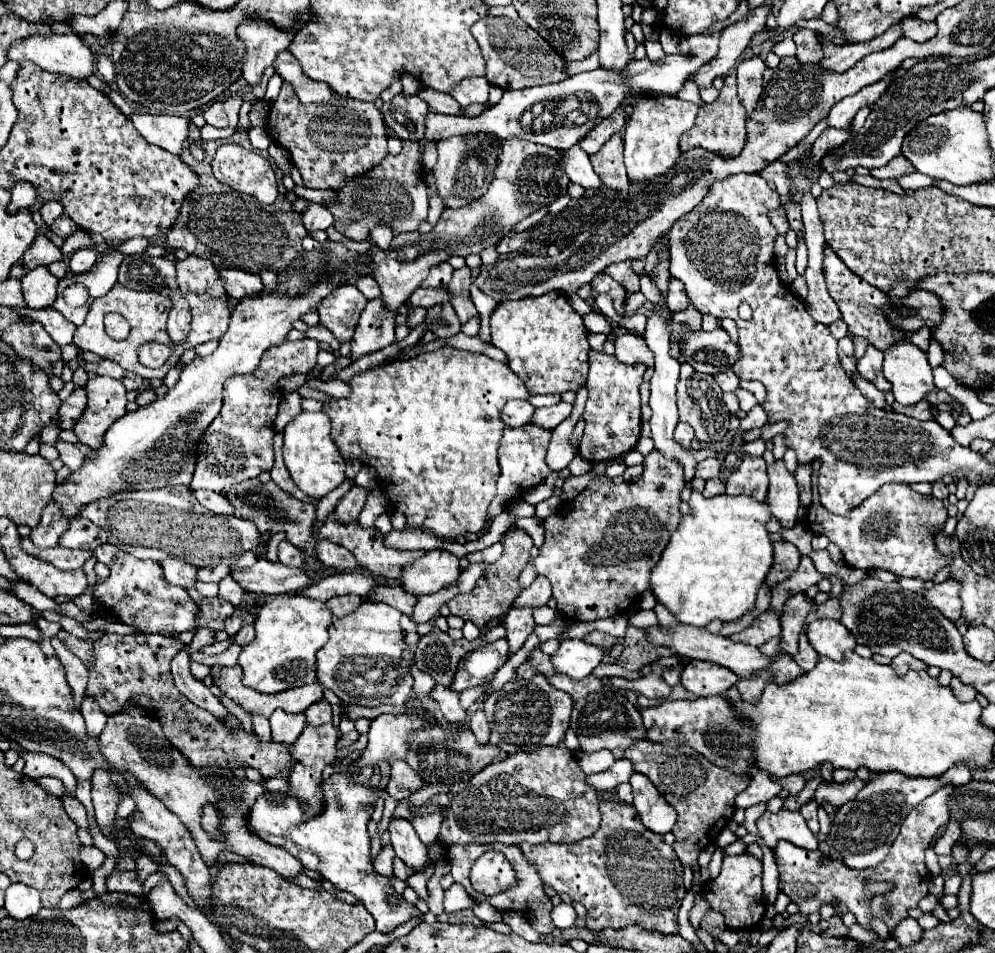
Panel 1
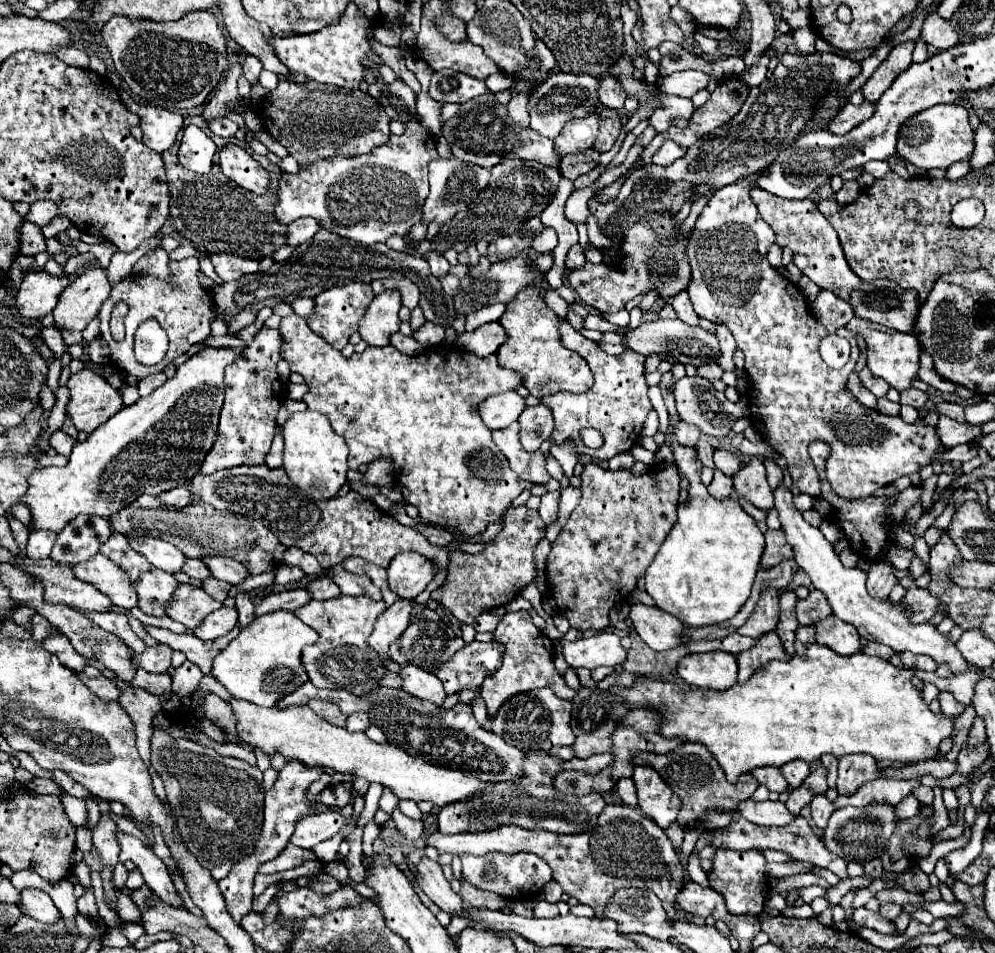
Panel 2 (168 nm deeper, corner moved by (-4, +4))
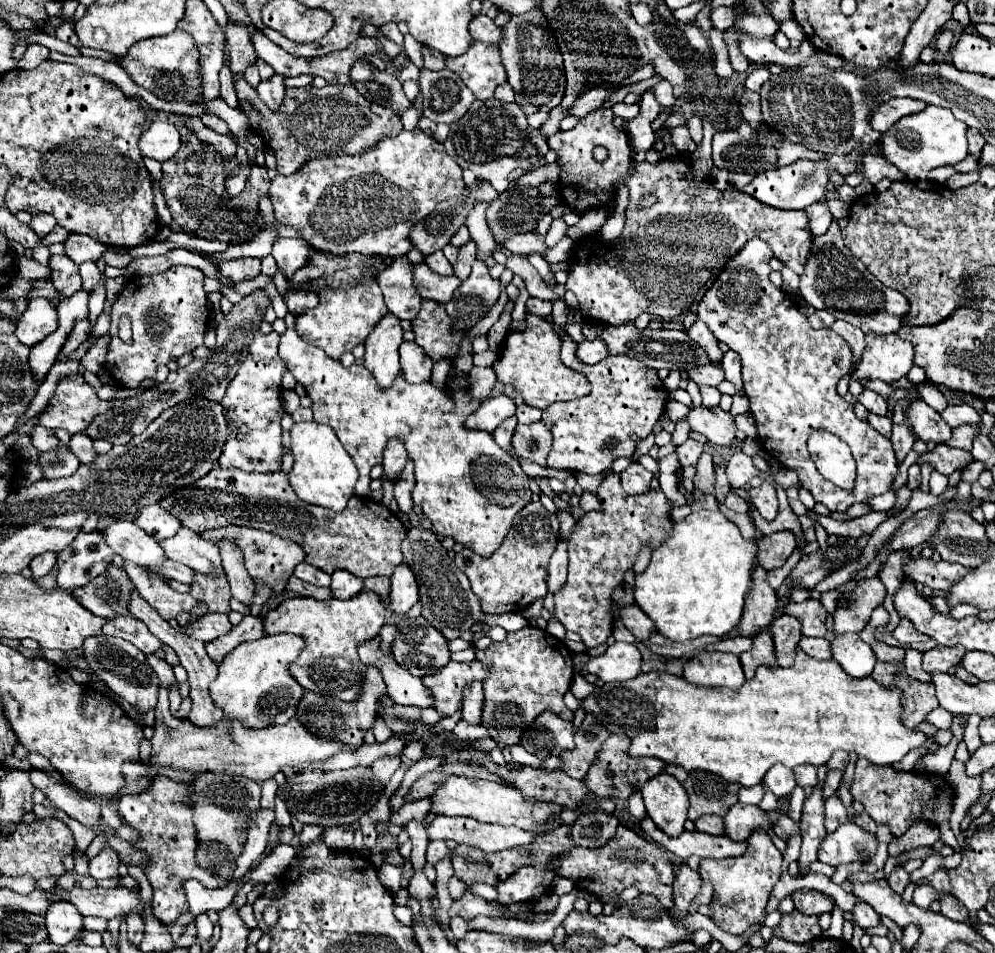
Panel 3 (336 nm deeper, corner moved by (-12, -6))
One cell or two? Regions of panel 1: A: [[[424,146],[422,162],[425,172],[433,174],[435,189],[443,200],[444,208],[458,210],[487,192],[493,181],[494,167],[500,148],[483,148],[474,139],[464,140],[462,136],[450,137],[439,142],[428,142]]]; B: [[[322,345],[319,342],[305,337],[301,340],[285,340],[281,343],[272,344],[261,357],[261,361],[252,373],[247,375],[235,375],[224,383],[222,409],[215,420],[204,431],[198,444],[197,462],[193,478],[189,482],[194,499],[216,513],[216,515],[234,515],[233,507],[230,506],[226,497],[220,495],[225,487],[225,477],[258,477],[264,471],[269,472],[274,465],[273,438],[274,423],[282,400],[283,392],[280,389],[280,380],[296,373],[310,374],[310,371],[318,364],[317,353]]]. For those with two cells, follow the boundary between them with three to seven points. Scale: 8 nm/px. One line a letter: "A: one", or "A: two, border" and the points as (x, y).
A: two, border (436, 142), (437, 156), (430, 172)
B: two, border (192, 490), (211, 489), (219, 492)

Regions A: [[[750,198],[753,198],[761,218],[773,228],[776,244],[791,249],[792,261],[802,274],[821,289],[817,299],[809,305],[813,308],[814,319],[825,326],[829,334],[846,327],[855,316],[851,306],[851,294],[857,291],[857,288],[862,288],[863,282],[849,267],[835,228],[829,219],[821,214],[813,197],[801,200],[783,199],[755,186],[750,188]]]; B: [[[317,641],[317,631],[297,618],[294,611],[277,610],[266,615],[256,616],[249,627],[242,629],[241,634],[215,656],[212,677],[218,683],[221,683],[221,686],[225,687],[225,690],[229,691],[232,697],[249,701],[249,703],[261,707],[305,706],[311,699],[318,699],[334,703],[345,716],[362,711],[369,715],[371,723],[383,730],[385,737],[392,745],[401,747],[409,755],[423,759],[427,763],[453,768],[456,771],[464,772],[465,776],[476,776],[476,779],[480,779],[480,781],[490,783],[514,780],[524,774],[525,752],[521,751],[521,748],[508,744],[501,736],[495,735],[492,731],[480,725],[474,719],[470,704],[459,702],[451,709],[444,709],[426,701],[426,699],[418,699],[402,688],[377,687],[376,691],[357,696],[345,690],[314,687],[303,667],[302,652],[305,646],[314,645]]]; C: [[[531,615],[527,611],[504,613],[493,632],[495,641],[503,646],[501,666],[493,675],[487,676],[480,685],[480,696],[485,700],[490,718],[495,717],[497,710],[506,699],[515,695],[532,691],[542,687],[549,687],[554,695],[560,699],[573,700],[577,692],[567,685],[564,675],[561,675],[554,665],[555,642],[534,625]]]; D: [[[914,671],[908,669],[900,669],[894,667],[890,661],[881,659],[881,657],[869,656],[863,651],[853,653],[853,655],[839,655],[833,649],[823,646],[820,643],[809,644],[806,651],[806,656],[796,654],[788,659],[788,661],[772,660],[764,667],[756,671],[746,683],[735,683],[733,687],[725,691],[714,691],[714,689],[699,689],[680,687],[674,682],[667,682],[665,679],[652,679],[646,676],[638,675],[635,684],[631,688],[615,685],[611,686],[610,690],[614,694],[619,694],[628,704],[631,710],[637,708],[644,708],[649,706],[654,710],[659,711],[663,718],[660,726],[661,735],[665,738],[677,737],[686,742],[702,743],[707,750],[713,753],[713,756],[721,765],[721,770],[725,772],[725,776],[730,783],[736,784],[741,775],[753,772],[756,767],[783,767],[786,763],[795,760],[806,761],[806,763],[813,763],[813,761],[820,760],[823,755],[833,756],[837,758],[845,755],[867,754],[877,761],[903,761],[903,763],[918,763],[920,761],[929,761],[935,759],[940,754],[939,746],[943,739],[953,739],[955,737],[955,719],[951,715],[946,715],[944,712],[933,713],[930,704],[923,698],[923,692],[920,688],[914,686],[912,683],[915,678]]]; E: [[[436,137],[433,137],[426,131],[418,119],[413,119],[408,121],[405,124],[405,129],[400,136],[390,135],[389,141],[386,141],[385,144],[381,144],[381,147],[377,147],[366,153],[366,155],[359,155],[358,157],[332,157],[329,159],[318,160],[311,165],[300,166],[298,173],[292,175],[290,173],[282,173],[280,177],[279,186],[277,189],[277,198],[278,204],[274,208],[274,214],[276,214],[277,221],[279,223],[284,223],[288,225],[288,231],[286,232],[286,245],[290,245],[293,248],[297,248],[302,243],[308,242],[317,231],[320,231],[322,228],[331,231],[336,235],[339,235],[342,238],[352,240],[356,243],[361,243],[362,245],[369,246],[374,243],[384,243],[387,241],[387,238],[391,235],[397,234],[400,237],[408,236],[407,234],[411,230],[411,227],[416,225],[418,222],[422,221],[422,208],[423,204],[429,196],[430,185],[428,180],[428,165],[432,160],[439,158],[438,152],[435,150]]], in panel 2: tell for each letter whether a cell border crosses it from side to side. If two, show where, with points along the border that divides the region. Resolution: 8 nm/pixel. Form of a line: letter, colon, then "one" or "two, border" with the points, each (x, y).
A: two, border (821, 290), (831, 290), (850, 305)
B: two, border (308, 680), (282, 697), (274, 706)
C: one
D: one
E: two, border (288, 226), (296, 218), (308, 216), (316, 218), (322, 227)

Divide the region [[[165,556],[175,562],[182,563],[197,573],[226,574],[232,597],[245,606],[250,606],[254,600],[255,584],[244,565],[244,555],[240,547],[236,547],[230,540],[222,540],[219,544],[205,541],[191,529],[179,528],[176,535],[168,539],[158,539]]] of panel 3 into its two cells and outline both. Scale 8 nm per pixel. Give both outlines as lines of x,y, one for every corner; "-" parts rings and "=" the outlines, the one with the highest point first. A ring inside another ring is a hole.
179,528
176,535
164,540
158,539
158,542
161,549
164,549
165,556
168,559
182,563
197,573
224,574
218,544
205,541
205,539
201,538
200,535
197,535
191,529
=
222,540
218,548
232,597
249,607
254,600
255,584
244,565
242,549
230,540

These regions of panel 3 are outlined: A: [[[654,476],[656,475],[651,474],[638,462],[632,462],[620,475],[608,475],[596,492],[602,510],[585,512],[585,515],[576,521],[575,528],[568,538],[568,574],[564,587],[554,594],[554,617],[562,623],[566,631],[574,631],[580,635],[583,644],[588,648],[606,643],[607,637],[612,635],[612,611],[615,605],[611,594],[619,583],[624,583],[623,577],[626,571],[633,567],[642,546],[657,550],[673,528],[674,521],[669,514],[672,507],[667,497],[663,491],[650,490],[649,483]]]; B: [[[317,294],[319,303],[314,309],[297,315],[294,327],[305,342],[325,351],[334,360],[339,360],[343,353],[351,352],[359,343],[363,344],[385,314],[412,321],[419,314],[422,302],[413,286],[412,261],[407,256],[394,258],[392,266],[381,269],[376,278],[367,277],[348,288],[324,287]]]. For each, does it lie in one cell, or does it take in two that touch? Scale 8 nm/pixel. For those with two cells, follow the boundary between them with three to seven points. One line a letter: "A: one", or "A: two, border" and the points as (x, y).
A: two, border (620, 475), (620, 484), (630, 494), (649, 490)
B: two, border (375, 278), (374, 281), (380, 289), (386, 308), (390, 312)

